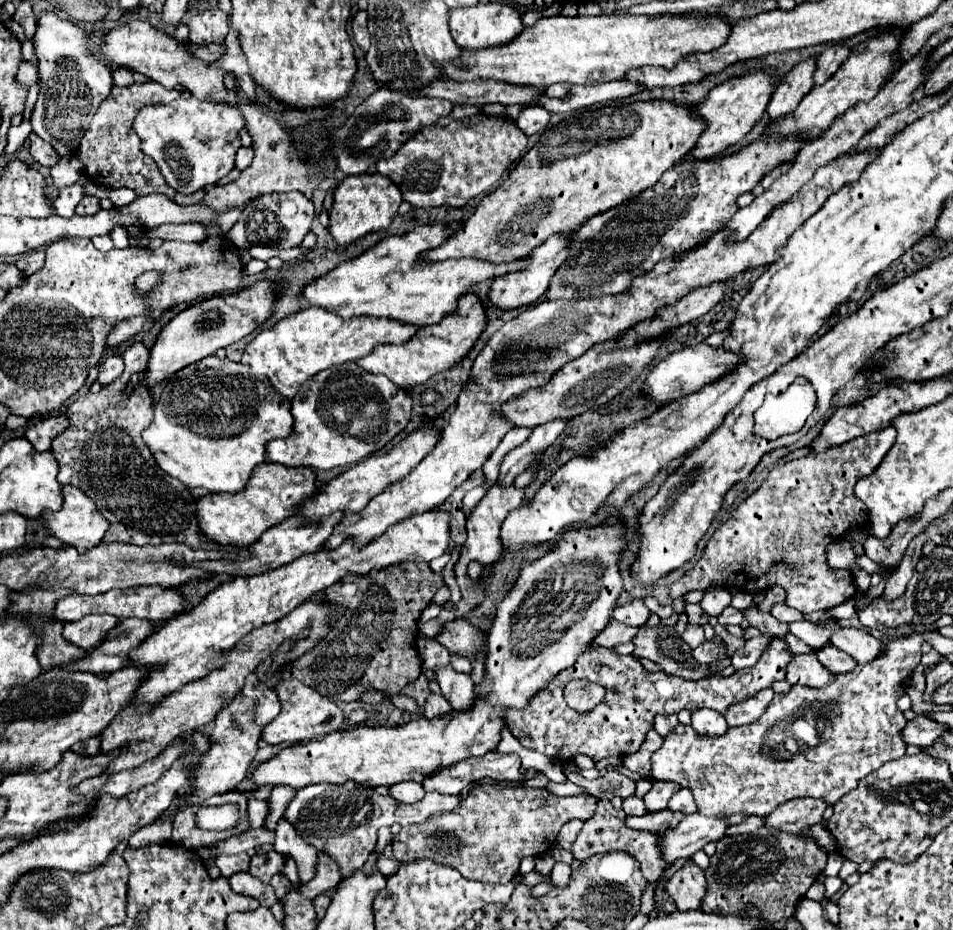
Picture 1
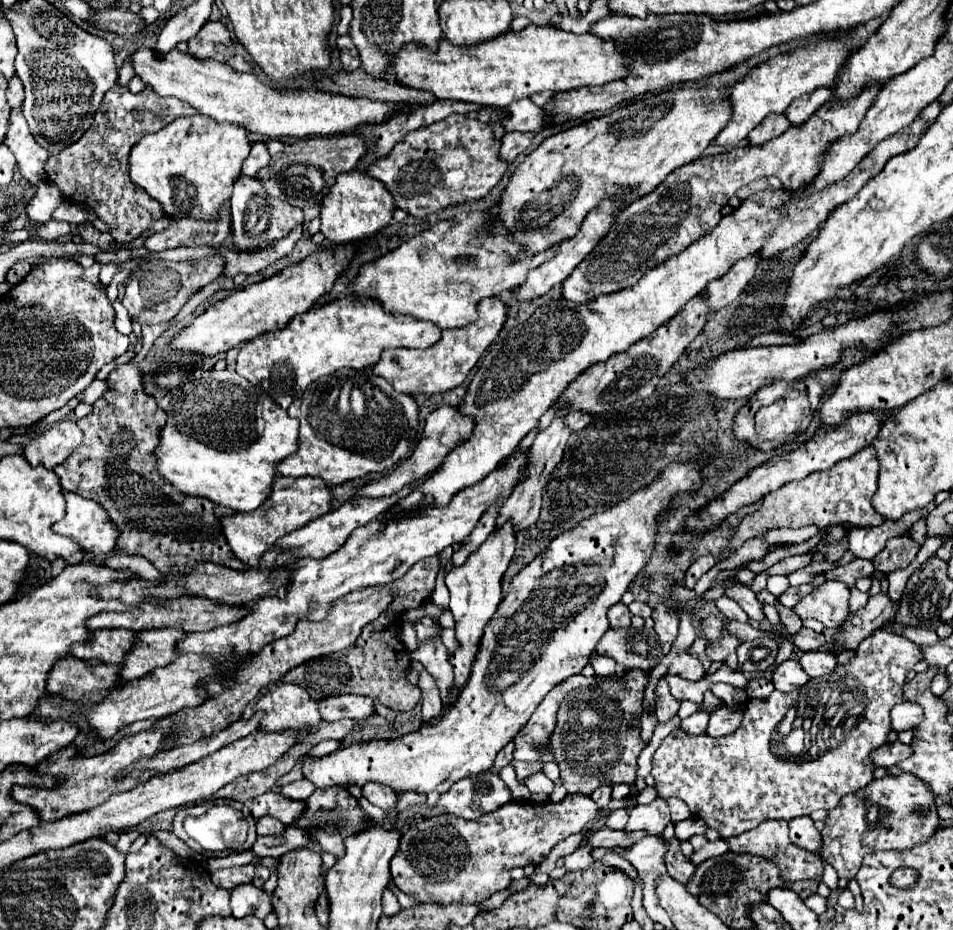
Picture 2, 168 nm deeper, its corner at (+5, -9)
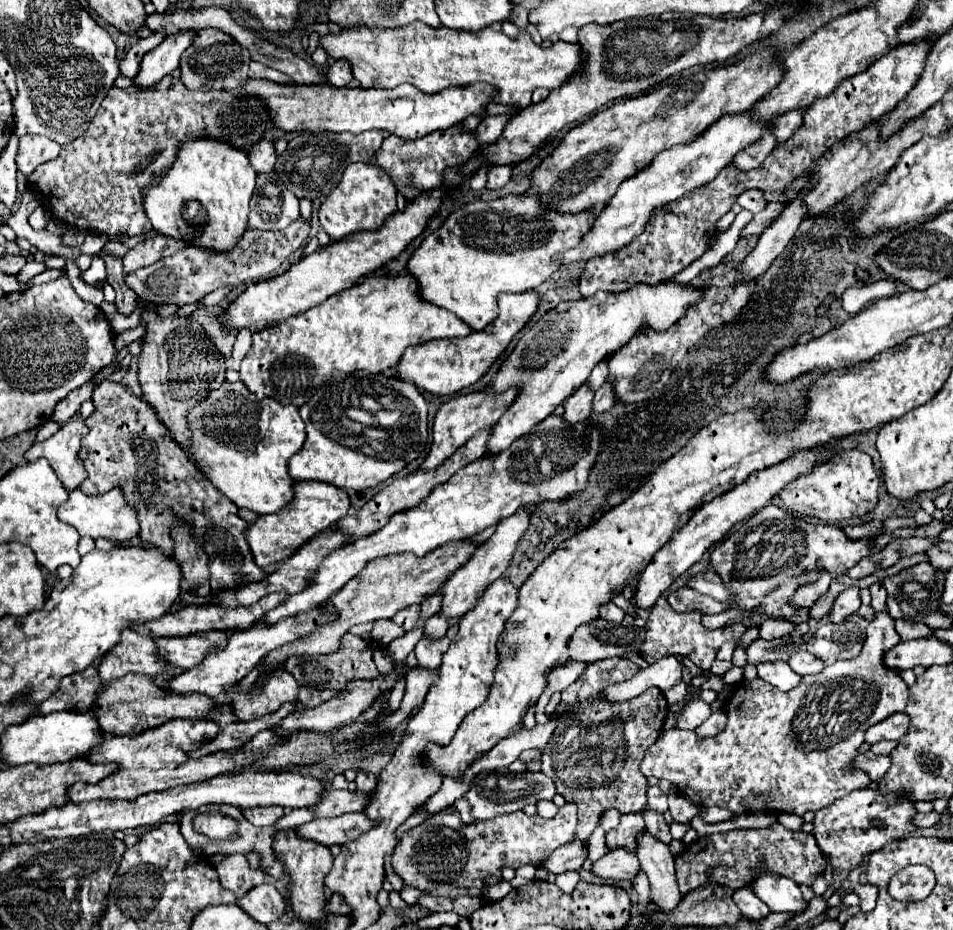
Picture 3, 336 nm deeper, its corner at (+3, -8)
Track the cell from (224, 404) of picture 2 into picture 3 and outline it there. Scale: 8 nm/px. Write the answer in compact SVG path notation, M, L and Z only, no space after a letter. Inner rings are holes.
M228 381L226 387L210 391L208 399L188 413L188 423L192 429L190 453L194 453L196 463L212 481L212 485L222 491L232 503L258 515L266 515L276 513L294 499L294 479L288 475L288 461L302 449L306 441L306 425L300 419L298 407L280 405L274 399L258 399L246 389L242 381Z

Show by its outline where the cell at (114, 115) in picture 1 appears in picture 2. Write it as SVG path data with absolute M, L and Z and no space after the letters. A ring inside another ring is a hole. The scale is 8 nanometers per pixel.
M114 86L104 96L104 102L94 114L92 126L82 134L82 138L60 154L50 154L46 162L48 180L60 186L64 196L76 204L86 204L92 208L100 220L110 226L110 234L118 242L132 242L144 230L152 226L154 220L160 220L164 212L160 204L146 192L136 186L128 176L128 154L130 148L146 134L160 130L164 124L172 122L176 116L196 114L186 102L178 98L162 98L144 88L138 94L132 94L124 86Z

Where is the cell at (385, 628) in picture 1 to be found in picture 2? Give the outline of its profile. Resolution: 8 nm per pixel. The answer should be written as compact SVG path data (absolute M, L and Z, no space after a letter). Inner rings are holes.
M400 592L394 596L392 604L384 614L364 626L362 636L354 642L354 646L346 650L340 650L336 654L328 654L324 658L314 658L306 664L300 664L300 668L290 670L282 680L302 686L314 700L322 700L326 696L340 696L340 694L362 694L370 696L384 706L392 708L394 712L406 712L412 710L420 700L420 688L408 682L410 672L410 652L400 640L398 626L400 626L400 614L404 610L420 608L428 600L428 592L408 594L402 596Z

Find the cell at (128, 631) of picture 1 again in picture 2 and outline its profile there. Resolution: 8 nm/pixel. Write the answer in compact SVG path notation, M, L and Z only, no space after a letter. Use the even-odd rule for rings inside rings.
M140 630L136 632L136 650L120 664L120 680L136 680L154 668L166 666L176 660L174 646L184 638L184 630Z

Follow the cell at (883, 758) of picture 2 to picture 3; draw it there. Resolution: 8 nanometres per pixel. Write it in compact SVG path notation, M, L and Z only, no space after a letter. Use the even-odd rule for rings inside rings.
M872 751L860 753L854 759L854 769L866 769L866 775L870 777L870 781L878 781L882 777L882 773L886 773L888 767L890 767L890 757L888 755L878 757Z

